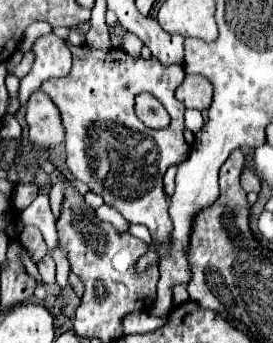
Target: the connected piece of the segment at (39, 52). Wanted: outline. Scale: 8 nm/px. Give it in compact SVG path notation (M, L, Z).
M54 33L38 37L30 51L34 51L32 71L20 81L18 98L23 106L30 95L40 89L40 85L52 77L66 77L72 67L72 53L64 39Z

